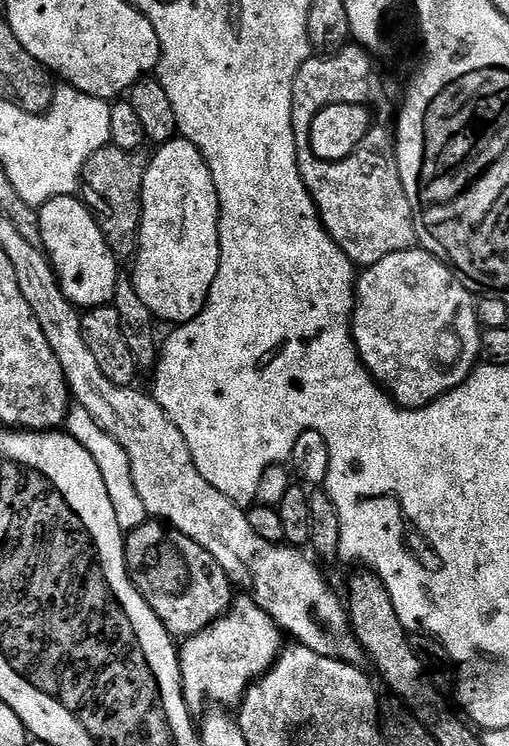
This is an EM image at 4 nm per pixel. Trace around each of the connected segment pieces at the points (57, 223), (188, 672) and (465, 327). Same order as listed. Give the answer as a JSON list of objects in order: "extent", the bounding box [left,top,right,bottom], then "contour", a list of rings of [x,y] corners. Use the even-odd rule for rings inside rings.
[{"extent":[38,196,118,310],"contour":[[[59,196],[46,202],[38,211],[42,248],[56,272],[65,298],[80,310],[111,305],[115,298],[118,258],[110,250],[87,204],[76,196]]]},{"extent":[179,599,282,713],"contour":[[[233,599],[232,607],[224,615],[218,617],[205,632],[187,637],[179,649],[180,677],[190,711],[203,713],[209,702],[219,702],[224,706],[239,705],[249,686],[269,672],[272,663],[280,657],[280,639],[282,633],[276,619],[257,606],[255,600]]]},{"extent":[352,246,481,408],"contour":[[[419,246],[390,254],[382,258],[382,262],[369,264],[359,273],[356,309],[352,311],[352,337],[360,361],[368,367],[372,379],[401,408],[424,408],[442,394],[457,388],[481,359],[481,331],[473,293],[462,286],[447,264]]]}]

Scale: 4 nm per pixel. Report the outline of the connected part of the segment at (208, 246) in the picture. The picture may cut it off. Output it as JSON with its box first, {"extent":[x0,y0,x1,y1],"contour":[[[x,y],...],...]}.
{"extent":[130,138,220,326],"contour":[[[177,138],[168,140],[155,149],[156,153],[148,160],[148,169],[142,178],[142,214],[140,215],[140,242],[136,249],[134,263],[136,269],[131,269],[130,275],[136,287],[138,296],[146,304],[148,310],[157,321],[165,320],[168,326],[179,326],[198,318],[208,301],[210,286],[214,286],[214,278],[218,278],[218,262],[220,261],[220,199],[218,190],[214,186],[214,178],[210,174],[210,166],[206,166],[206,158],[198,150],[198,146],[191,144],[189,140]]]}

